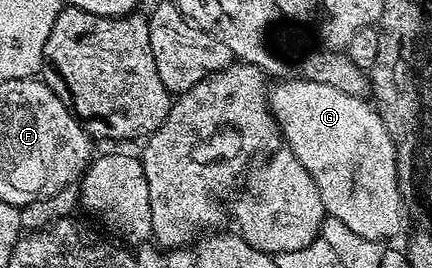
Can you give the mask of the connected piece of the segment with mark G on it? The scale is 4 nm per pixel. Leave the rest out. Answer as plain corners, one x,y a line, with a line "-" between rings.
296,77
270,88
269,108
277,121
282,140
303,165
319,189
326,214
347,225
361,237
386,241
408,226
409,219
398,189
394,142
376,108
362,96
343,93
331,85

